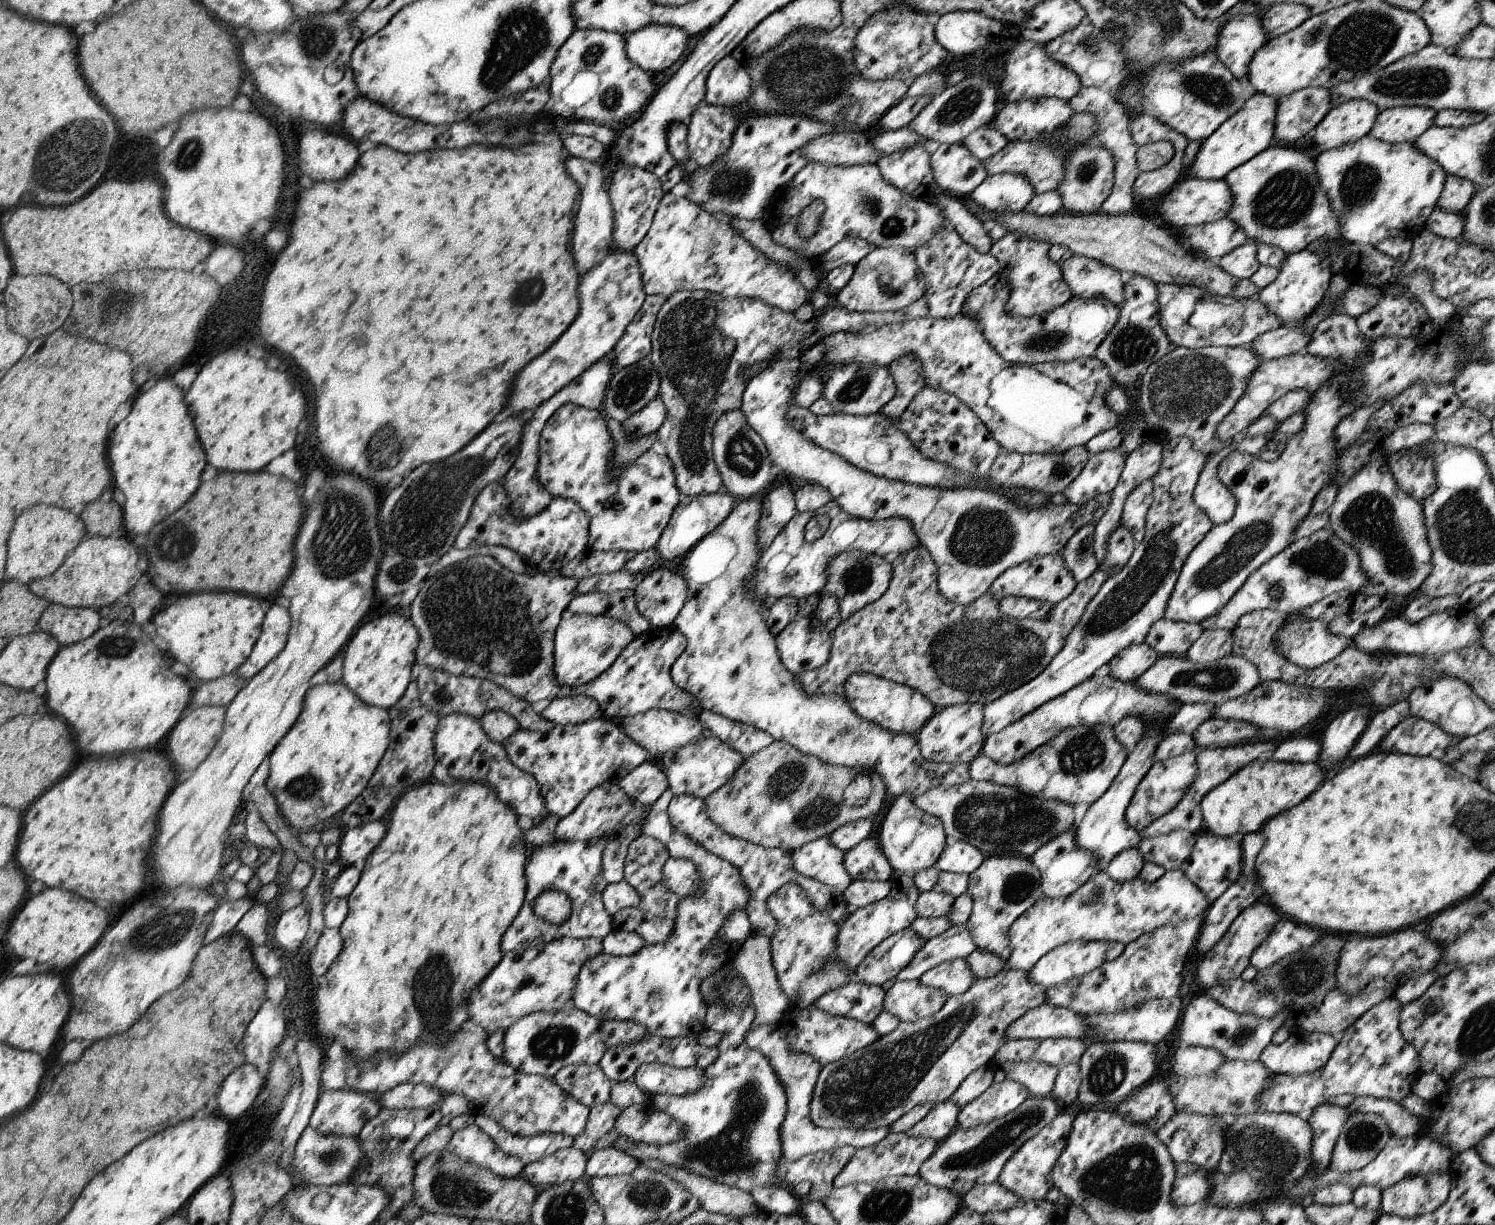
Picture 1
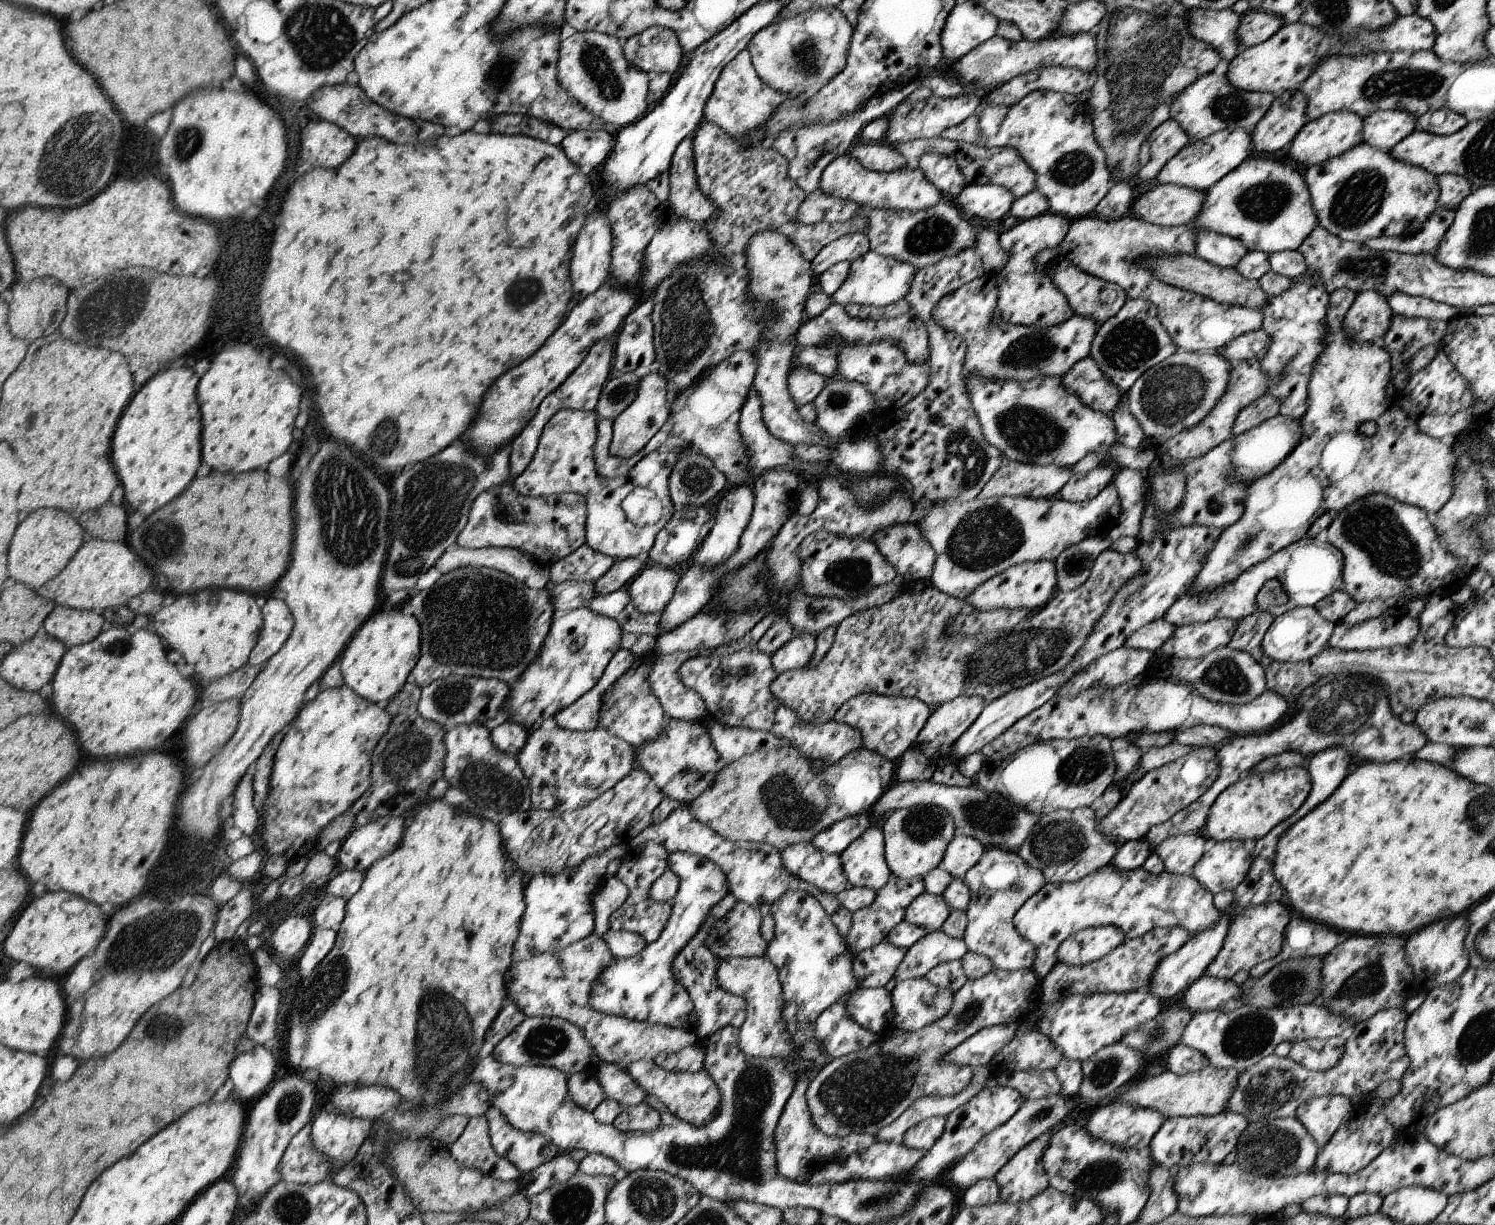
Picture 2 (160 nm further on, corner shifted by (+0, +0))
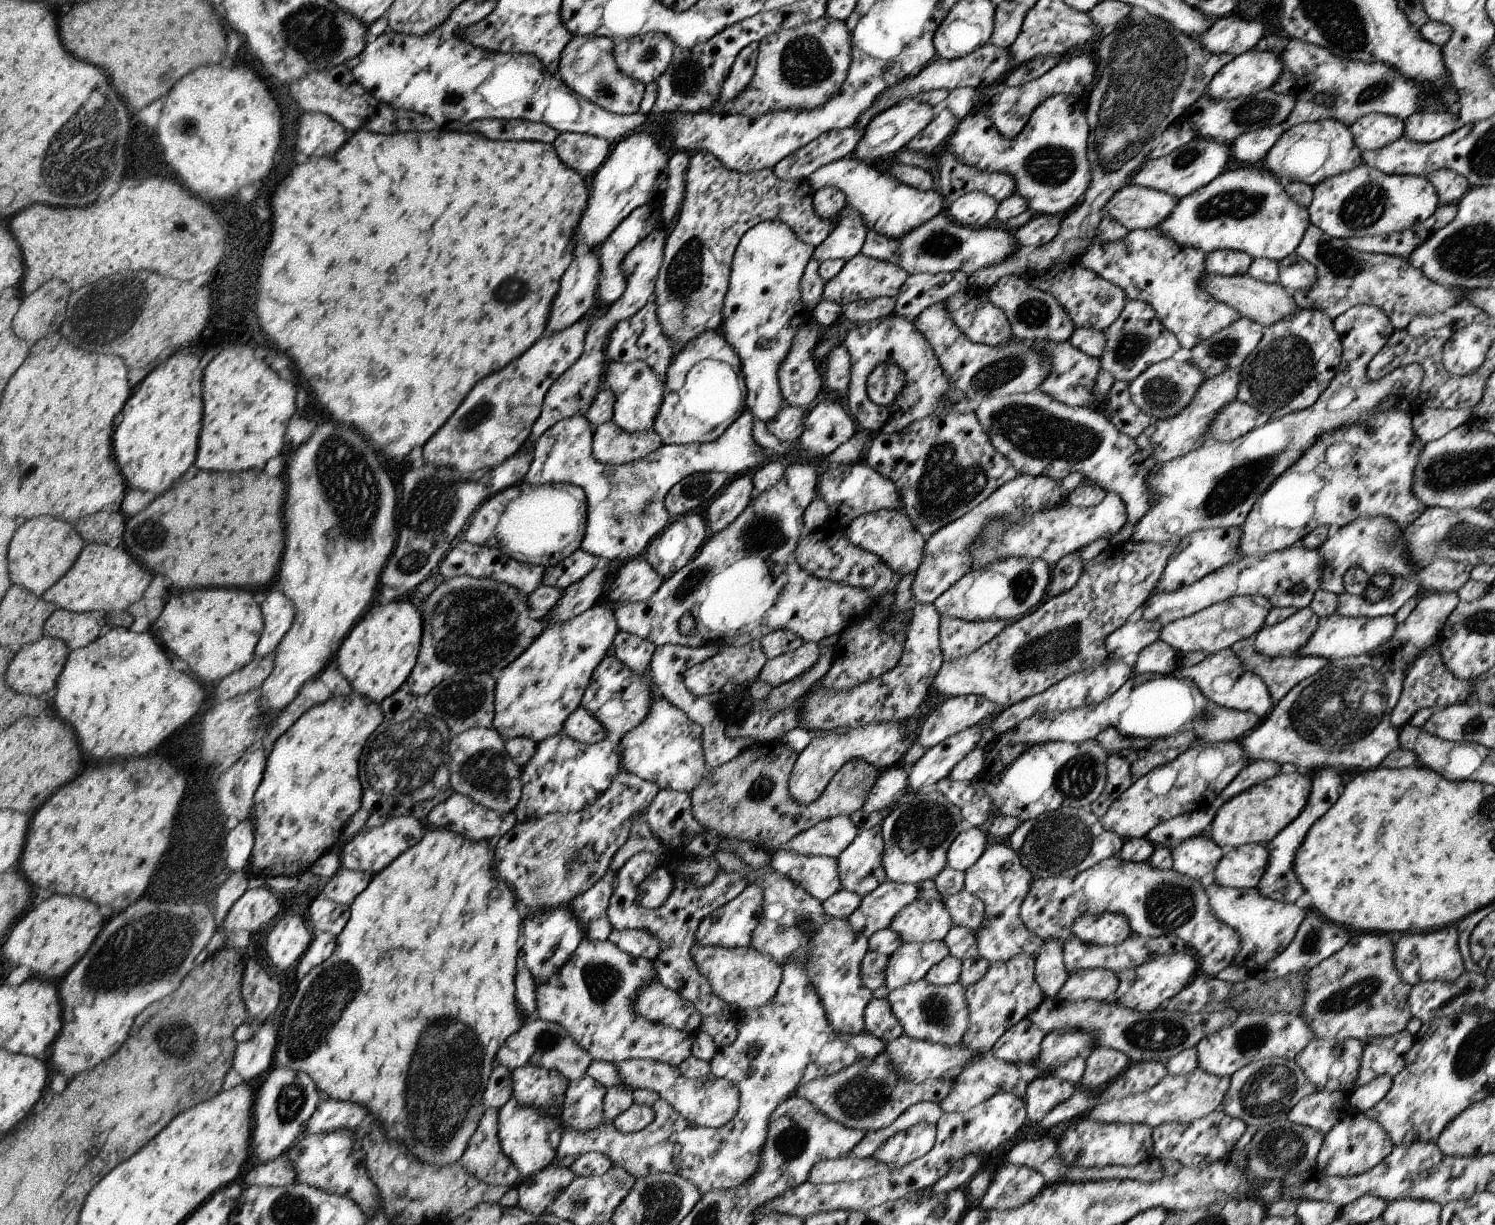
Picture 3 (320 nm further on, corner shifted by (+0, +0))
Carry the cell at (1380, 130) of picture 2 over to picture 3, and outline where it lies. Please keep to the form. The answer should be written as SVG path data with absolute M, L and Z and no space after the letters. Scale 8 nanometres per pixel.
M1370 113L1349 129L1360 151L1378 150L1403 136L1404 121L1384 113Z

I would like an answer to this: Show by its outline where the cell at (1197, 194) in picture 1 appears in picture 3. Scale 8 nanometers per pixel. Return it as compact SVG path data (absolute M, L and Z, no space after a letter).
M1128 183L1108 199L1103 212L1129 231L1152 229L1167 218L1176 203L1177 199L1162 191Z

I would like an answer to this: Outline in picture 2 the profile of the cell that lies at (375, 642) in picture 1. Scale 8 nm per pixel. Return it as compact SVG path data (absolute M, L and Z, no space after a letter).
M400 608L388 610L388 613L376 612L340 654L345 685L370 702L386 704L416 668L418 656L421 656L421 637L421 623L411 612L405 613Z

